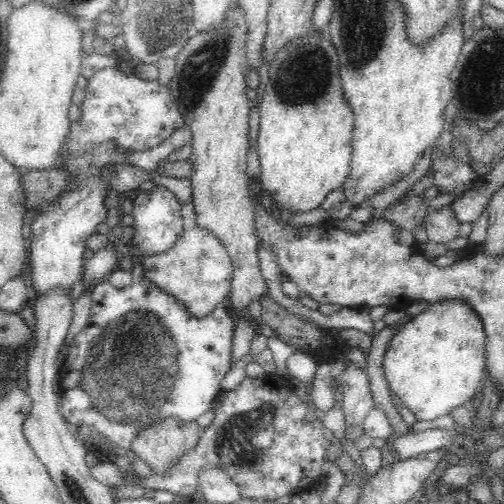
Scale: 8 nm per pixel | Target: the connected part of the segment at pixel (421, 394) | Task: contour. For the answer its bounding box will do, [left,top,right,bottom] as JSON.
[382,301,486,421]

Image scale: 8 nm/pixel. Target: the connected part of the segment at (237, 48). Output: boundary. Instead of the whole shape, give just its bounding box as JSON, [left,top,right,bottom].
[169,4,267,320]

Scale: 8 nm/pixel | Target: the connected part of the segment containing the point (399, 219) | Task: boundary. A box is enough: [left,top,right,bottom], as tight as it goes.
[382,196,430,244]

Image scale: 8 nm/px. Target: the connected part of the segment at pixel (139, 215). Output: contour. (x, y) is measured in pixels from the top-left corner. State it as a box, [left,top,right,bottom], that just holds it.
[130,185,188,256]

